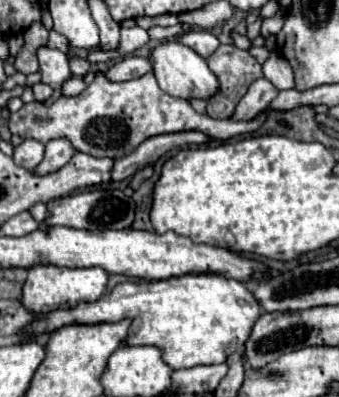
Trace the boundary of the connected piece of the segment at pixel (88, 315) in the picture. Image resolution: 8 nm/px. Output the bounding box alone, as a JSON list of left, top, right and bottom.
[29,275,261,369]

